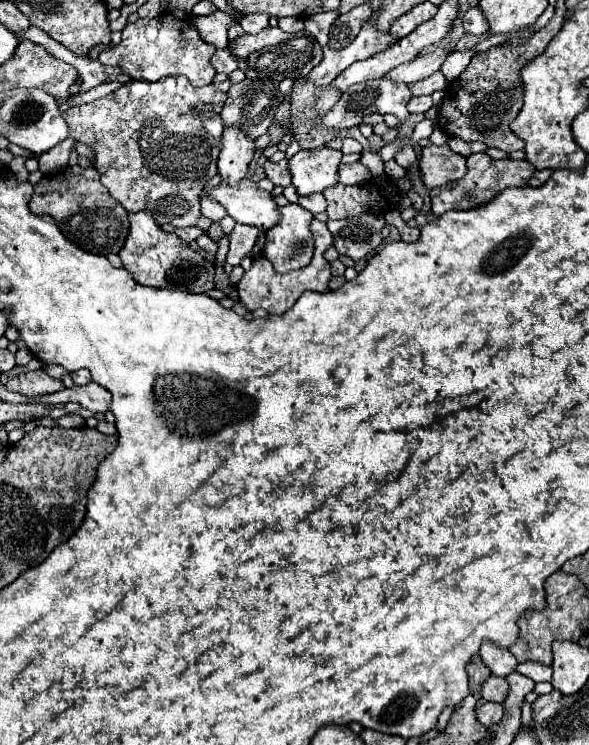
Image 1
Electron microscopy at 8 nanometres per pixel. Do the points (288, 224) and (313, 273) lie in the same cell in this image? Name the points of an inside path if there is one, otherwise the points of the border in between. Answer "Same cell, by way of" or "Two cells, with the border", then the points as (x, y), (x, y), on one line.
Two cells, with the border (262, 254), (271, 261), (277, 273), (288, 273), (309, 265), (314, 255), (314, 236), (312, 236), (311, 231), (311, 223), (314, 218)

